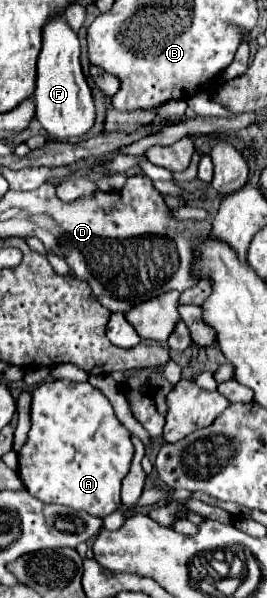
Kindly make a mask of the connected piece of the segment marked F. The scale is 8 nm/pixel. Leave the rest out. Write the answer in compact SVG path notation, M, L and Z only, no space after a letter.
M63 16L51 20L43 28L43 48L37 62L37 86L35 86L35 118L47 132L49 140L69 140L85 136L95 122L95 102L91 88L83 76L79 62L77 34L67 28Z

